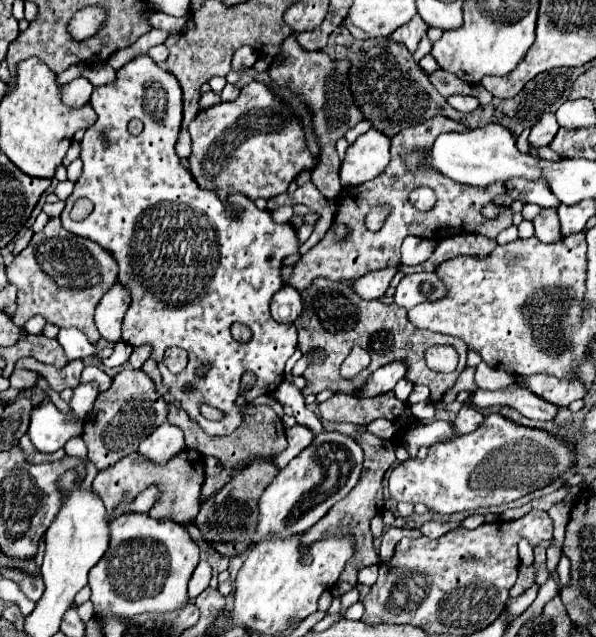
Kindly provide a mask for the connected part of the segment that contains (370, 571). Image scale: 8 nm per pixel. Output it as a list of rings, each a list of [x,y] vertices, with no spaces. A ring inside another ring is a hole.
[[[372,564],[372,566],[366,566],[358,572],[358,584],[368,584],[372,586],[378,578],[378,564]]]

